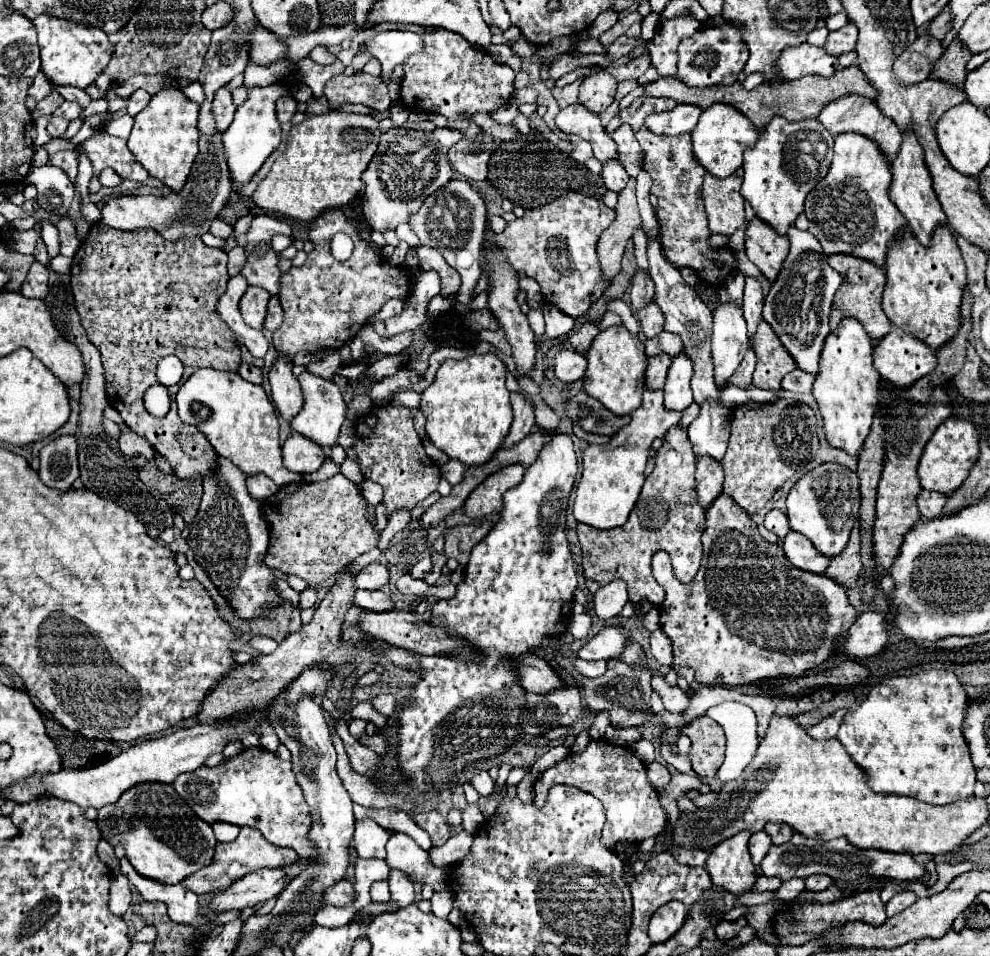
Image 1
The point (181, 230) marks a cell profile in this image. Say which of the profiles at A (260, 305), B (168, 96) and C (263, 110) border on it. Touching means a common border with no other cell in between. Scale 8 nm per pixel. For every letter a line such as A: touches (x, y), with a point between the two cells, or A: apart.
A: apart
B: touches (191, 167)
C: touches (226, 162)

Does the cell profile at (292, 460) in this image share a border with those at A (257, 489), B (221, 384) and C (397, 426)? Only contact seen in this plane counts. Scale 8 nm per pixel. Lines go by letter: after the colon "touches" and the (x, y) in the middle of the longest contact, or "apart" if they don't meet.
A: apart
B: touches (285, 466)
C: apart

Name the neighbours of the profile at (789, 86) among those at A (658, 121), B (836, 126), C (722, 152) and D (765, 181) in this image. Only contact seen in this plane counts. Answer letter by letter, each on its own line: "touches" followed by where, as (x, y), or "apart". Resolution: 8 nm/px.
A: touches (692, 104)
B: touches (845, 96)
C: touches (737, 109)
D: touches (786, 120)

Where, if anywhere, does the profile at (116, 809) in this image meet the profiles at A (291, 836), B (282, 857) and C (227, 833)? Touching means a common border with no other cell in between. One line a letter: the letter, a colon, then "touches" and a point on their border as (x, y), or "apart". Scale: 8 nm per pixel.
A: touches (189, 805)
B: touches (204, 865)
C: touches (213, 832)

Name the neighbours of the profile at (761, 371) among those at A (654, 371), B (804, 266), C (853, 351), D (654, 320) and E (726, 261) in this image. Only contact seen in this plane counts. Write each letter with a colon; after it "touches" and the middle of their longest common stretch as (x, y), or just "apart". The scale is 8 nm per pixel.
A: apart
B: touches (781, 342)
C: apart
D: apart
E: apart

